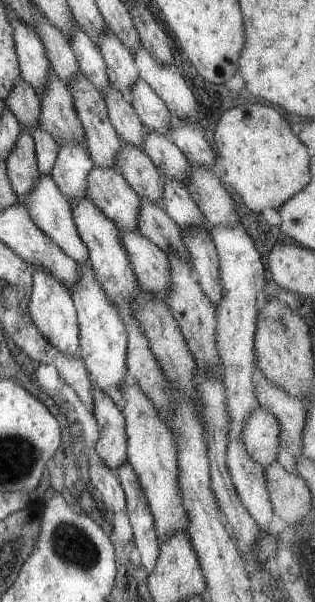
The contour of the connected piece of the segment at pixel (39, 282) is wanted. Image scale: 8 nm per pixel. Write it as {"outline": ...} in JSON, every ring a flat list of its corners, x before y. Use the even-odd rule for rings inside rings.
{"outline":[[33,267,31,295,27,311,35,327,43,335,43,339,47,339,47,343,51,343,55,349,59,349,65,355,77,357,80,354,79,326,72,295,61,281,55,279,55,276,45,271,43,267]]}

